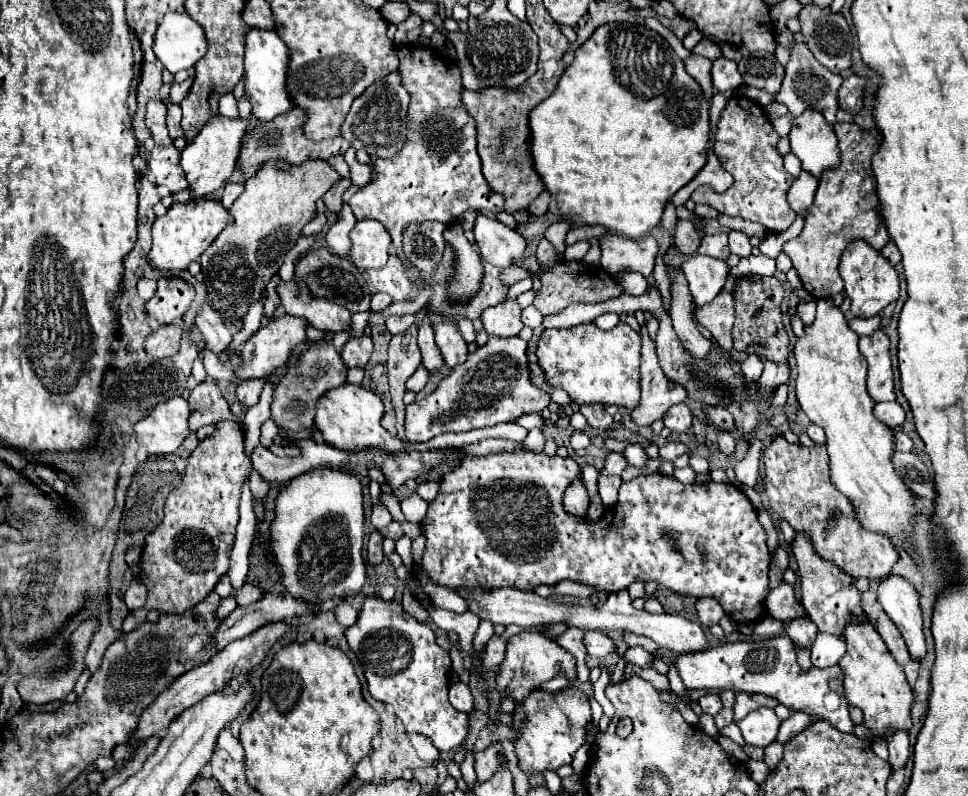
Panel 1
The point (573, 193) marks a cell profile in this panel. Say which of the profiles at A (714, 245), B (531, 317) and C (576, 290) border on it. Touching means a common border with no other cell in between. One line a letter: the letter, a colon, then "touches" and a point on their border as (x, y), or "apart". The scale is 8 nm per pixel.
A: apart
B: apart
C: apart

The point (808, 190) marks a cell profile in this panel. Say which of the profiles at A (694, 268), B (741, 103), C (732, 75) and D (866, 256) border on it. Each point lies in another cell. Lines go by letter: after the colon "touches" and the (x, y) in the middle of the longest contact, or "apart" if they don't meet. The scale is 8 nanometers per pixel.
A: apart
B: touches (788, 201)
C: apart
D: apart

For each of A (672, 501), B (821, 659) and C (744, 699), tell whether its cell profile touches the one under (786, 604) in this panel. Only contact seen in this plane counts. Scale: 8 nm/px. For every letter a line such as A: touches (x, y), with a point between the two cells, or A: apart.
A: touches (764, 601)
B: apart
C: apart

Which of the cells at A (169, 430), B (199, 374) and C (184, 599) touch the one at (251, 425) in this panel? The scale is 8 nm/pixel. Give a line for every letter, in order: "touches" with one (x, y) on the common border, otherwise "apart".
A: apart
B: apart
C: touches (243, 441)

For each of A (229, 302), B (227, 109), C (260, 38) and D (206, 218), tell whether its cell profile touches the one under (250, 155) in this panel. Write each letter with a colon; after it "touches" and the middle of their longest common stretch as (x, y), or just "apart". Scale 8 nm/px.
A: touches (284, 161)
B: apart
C: touches (279, 116)
D: apart

